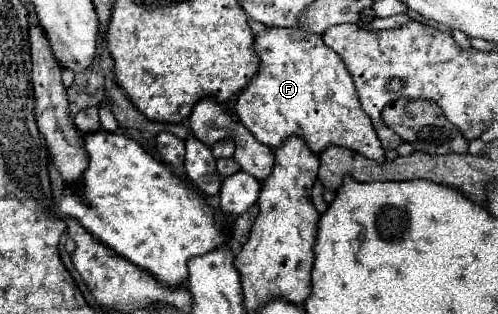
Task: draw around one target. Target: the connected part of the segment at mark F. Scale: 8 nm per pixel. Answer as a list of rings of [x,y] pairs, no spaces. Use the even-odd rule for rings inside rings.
[[[265,26],[265,32],[255,34],[253,50],[259,56],[261,66],[249,86],[239,92],[235,114],[257,140],[269,148],[277,148],[281,140],[297,134],[305,138],[307,146],[315,154],[337,144],[371,160],[385,160],[385,150],[381,148],[369,116],[359,104],[349,70],[337,52],[325,46],[321,34],[313,34],[303,28]]]

